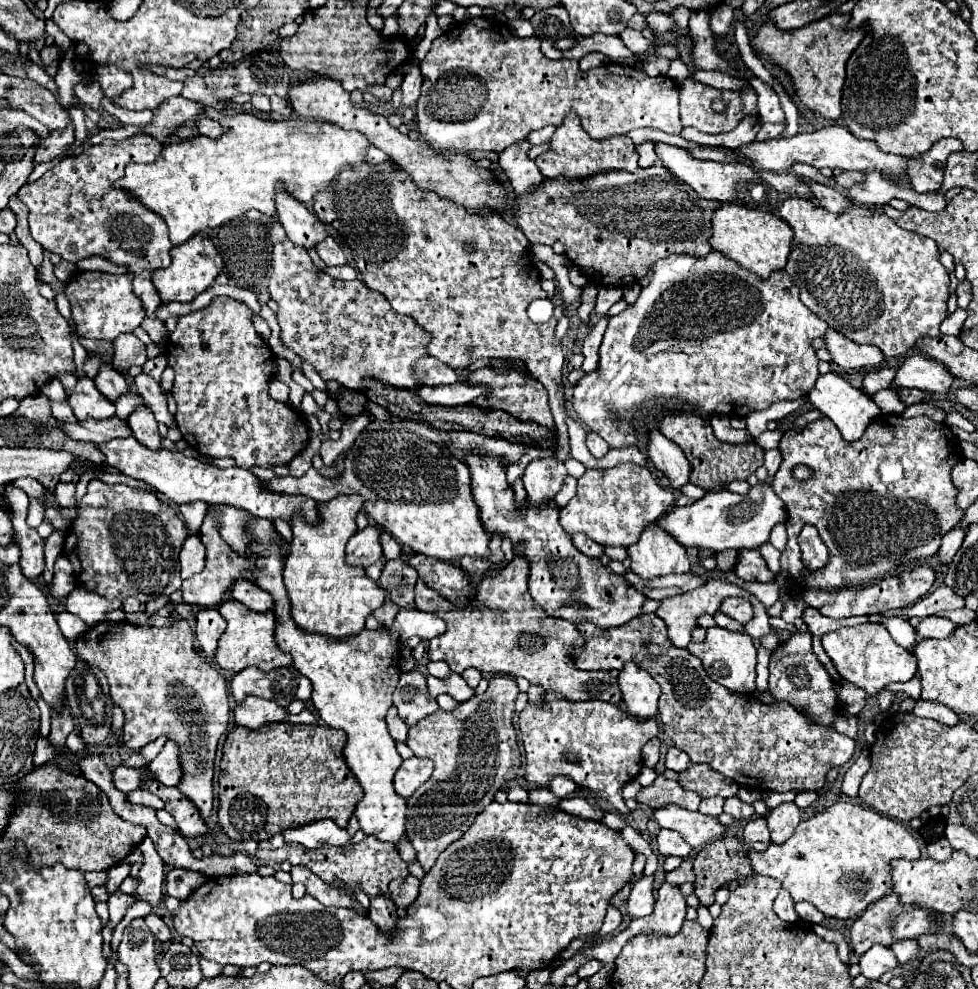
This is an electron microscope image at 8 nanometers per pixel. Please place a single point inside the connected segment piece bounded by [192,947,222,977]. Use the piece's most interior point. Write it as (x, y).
(209, 968)

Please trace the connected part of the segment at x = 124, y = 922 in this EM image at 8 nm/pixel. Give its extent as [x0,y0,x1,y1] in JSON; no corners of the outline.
[112,901,153,949]

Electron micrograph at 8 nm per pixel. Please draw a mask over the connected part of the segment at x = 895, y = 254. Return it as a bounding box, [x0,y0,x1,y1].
[778,197,950,357]

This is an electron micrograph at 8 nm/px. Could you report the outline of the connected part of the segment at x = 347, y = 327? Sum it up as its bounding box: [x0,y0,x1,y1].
[268,217,430,391]

